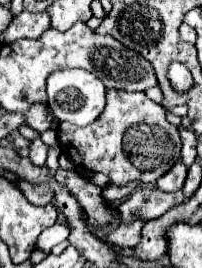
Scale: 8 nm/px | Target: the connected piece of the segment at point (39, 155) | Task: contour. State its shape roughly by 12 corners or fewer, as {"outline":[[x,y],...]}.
{"outline":[[41,137],[29,141],[29,159],[43,167],[47,159],[47,145]]}

